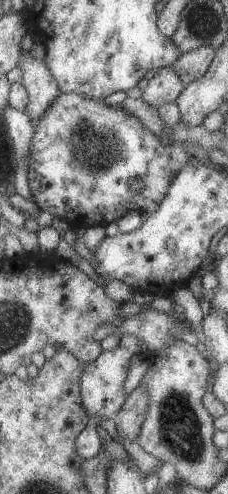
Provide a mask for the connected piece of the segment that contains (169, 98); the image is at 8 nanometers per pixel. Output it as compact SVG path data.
M170 67L161 68L154 73L143 88L140 98L152 107L174 102L184 87L179 76Z

